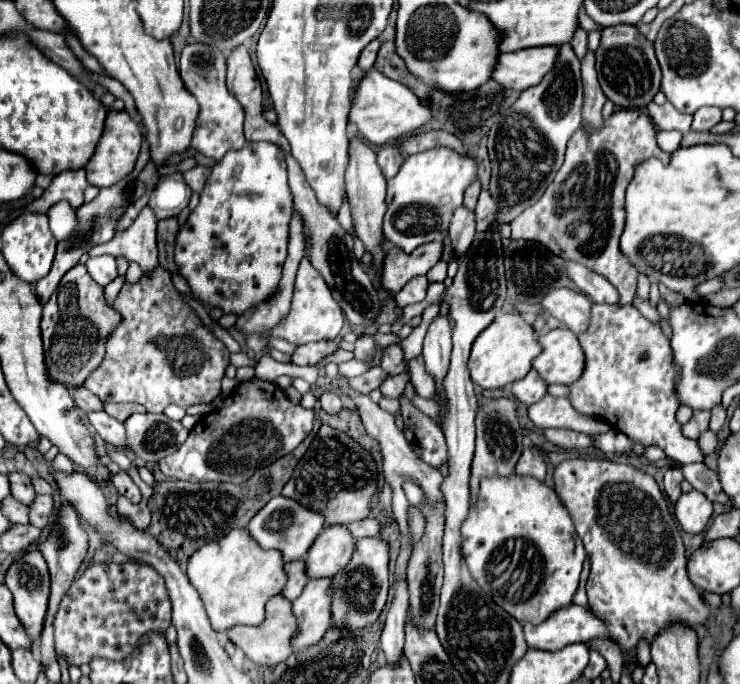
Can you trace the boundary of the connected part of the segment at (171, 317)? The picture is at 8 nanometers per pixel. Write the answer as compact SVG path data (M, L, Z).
M158 267L152 279L142 277L136 285L124 283L114 301L114 309L122 315L122 323L112 331L106 343L106 357L102 365L84 383L94 395L98 395L104 403L140 403L152 413L162 413L170 403L188 409L190 405L210 403L220 395L220 381L230 365L230 351L208 327L204 327L196 311L176 291L172 275L166 269Z

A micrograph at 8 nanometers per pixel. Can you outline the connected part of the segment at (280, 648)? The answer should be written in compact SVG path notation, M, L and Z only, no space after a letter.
M276 595L268 601L266 619L260 625L256 625L256 627L236 625L226 631L226 639L232 641L236 647L240 647L246 653L246 657L250 661L254 661L256 665L276 665L290 657L290 653L292 653L290 639L294 633L296 633L296 617L292 613L292 603L288 599L284 599L282 595Z

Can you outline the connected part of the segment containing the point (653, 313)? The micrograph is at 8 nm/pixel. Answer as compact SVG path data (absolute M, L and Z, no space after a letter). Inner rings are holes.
M635 295L632 303L639 311L646 317L647 319L650 319L651 321L660 321L660 315L656 308L653 308L649 301L645 301L643 299L638 299L638 296Z

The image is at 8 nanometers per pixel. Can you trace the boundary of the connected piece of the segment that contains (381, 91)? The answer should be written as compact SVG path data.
M370 69L360 79L352 97L350 123L354 123L358 133L374 145L390 145L404 137L410 137L430 119L432 119L432 111L408 87L384 77L376 69Z

